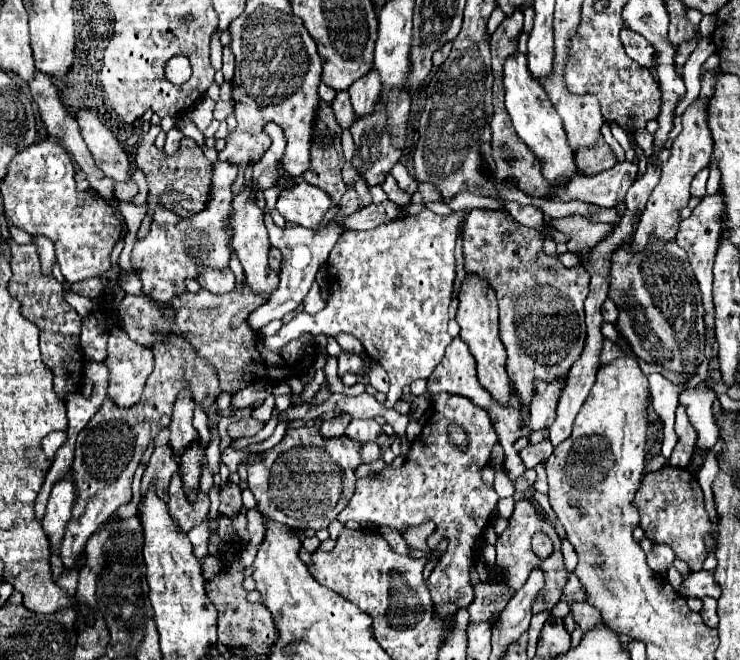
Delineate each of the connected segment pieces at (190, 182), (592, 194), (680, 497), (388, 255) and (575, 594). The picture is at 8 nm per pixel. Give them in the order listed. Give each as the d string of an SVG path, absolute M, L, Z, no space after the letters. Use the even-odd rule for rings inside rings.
M153 126L143 134L141 143L137 147L137 153L135 153L135 165L137 165L137 169L141 169L145 173L147 185L149 185L147 215L137 231L137 239L143 239L143 235L147 235L147 227L151 225L151 211L155 211L155 207L167 207L169 211L173 211L181 217L193 215L205 207L209 185L211 185L211 163L205 159L203 149L193 139L183 137L179 151L169 157L165 151L154 145L154 140L160 131L160 126Z
M621 161L615 167L597 173L595 177L575 175L567 187L555 187L549 193L549 201L585 201L599 207L617 207L621 191L627 191L637 179L637 165Z
M661 467L659 471L647 473L641 479L641 487L635 493L633 503L637 505L639 511L639 527L645 531L645 537L651 539L653 543L665 543L669 545L679 559L683 559L691 571L701 571L703 569L703 559L709 555L705 547L705 537L711 535L715 539L715 549L717 549L717 525L711 523L707 511L705 511L705 501L703 501L703 491L697 483L697 477L683 467Z
M423 209L421 213L397 221L387 223L369 231L343 231L337 245L333 247L329 261L327 261L327 273L329 273L329 291L331 297L323 311L317 315L311 315L305 311L297 313L289 323L285 323L277 335L263 339L263 347L277 351L287 345L293 339L299 339L305 333L311 335L331 335L337 337L339 333L349 333L357 337L365 353L385 367L391 387L387 391L387 403L385 407L393 407L395 401L401 397L401 389L405 385L411 385L415 379L429 379L433 369L443 359L445 347L451 343L451 335L447 333L447 307L451 303L453 293L453 279L455 279L455 239L459 235L459 223L463 223L467 217L467 211L457 211L451 217L443 219L435 215L429 209ZM401 277L403 285L395 289L393 279Z
M569 575L567 585L563 587L561 601L567 601L569 605L571 605L573 601L583 601L583 585L579 583L579 579L577 579L575 575Z

